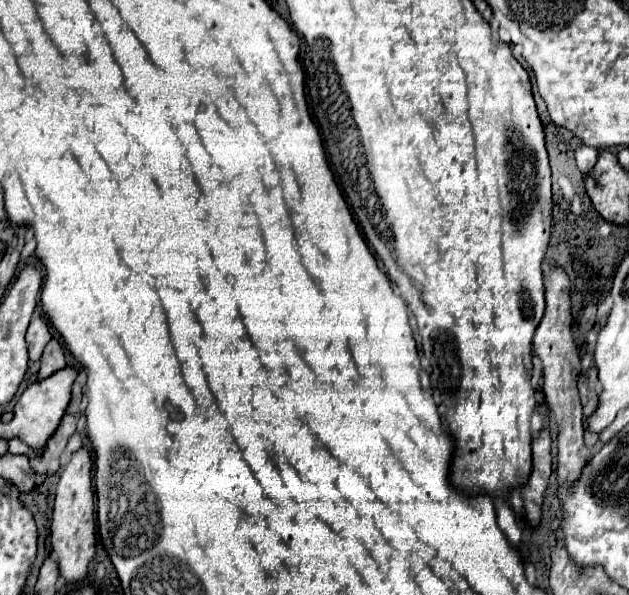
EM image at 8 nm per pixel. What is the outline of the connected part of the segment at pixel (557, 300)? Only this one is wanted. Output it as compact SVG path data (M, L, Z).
M551 268L545 278L545 314L535 330L533 336L533 352L543 362L543 392L547 404L553 408L553 414L559 424L559 436L557 436L557 478L563 480L575 480L579 476L579 470L585 466L585 458L579 454L583 448L583 410L579 402L577 392L577 378L581 376L581 364L579 364L579 350L571 334L571 284L567 274L561 268Z

